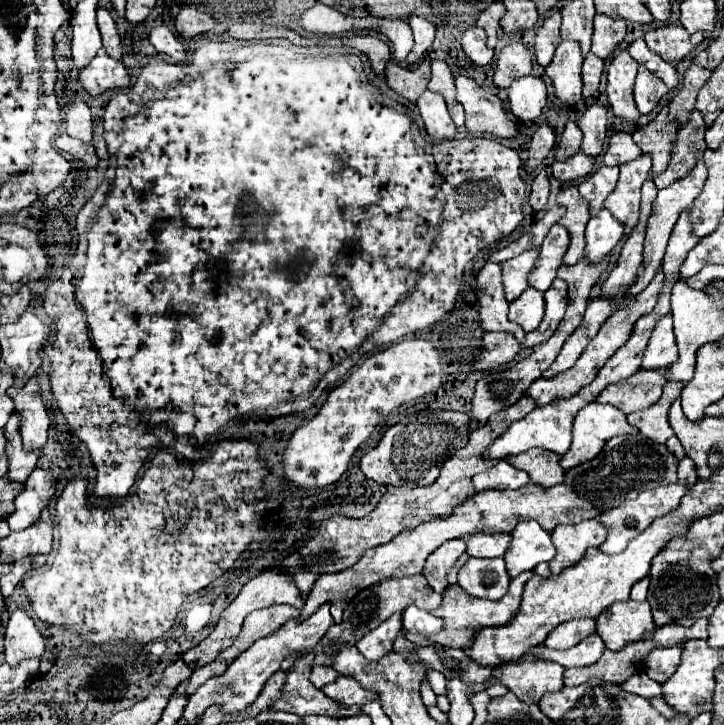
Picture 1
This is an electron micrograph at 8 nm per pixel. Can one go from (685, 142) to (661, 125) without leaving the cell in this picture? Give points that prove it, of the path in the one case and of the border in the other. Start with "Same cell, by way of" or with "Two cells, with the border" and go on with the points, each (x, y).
Two cells, with the border (653, 179), (653, 177), (656, 177), (656, 174), (664, 173), (664, 170), (668, 167), (668, 164), (670, 163), (672, 146), (675, 142), (679, 126)

